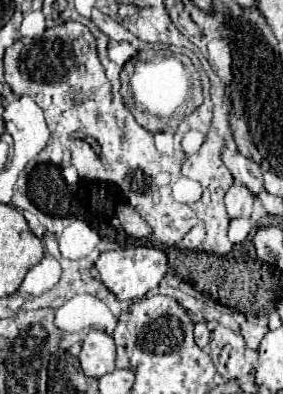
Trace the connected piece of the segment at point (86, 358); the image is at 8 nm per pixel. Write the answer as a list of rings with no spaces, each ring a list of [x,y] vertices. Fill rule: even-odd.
[[[90,330],[82,342],[82,352],[78,358],[86,376],[100,378],[112,372],[116,368],[114,366],[116,362],[114,338],[102,330]]]

